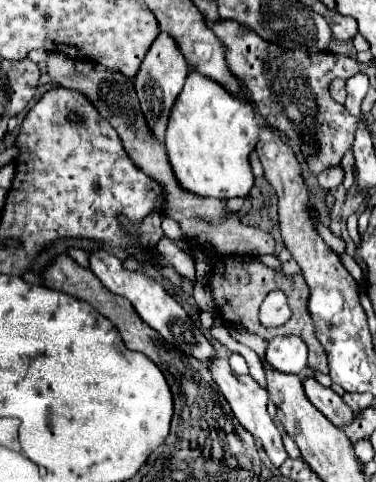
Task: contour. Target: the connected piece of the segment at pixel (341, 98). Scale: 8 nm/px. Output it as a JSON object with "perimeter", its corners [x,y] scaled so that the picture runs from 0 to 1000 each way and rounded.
{"perimeter":[[[894,166],[894,170],[878,172],[875,183],[878,197],[902,216],[915,216],[923,191],[915,187],[915,166]]]}

